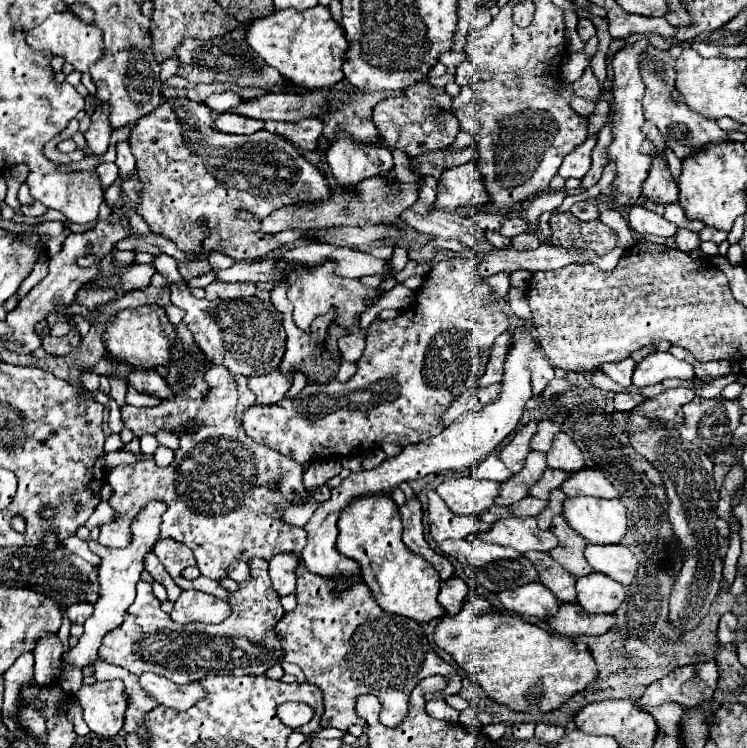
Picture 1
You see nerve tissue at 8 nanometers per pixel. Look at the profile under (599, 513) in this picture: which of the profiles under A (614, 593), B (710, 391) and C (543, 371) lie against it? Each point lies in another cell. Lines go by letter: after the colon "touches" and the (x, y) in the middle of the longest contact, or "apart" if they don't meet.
A: apart
B: apart
C: apart

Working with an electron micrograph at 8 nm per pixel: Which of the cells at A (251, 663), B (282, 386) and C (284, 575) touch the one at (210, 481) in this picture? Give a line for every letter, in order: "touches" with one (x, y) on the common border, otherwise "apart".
A: touches (258, 558)
B: touches (251, 390)
C: touches (284, 553)

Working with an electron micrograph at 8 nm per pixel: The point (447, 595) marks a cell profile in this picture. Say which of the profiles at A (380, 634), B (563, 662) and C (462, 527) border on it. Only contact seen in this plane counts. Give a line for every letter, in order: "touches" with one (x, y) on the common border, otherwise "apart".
A: apart
B: touches (457, 611)
C: apart

